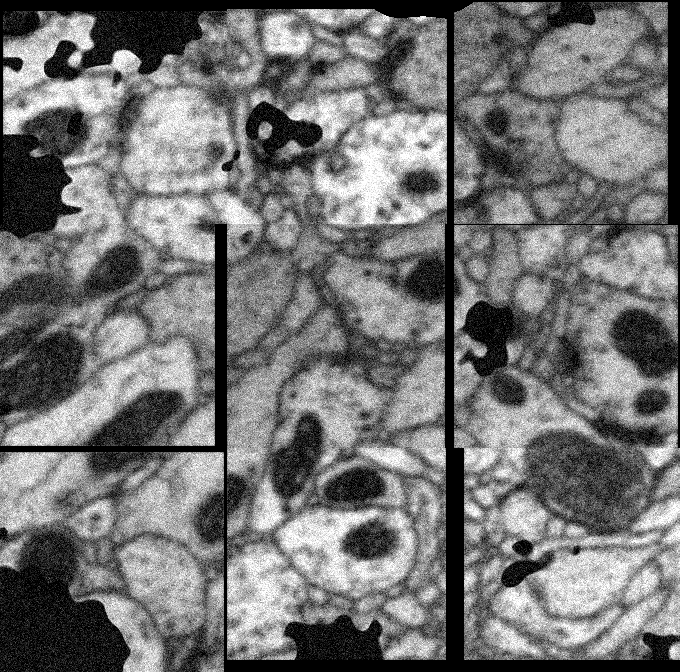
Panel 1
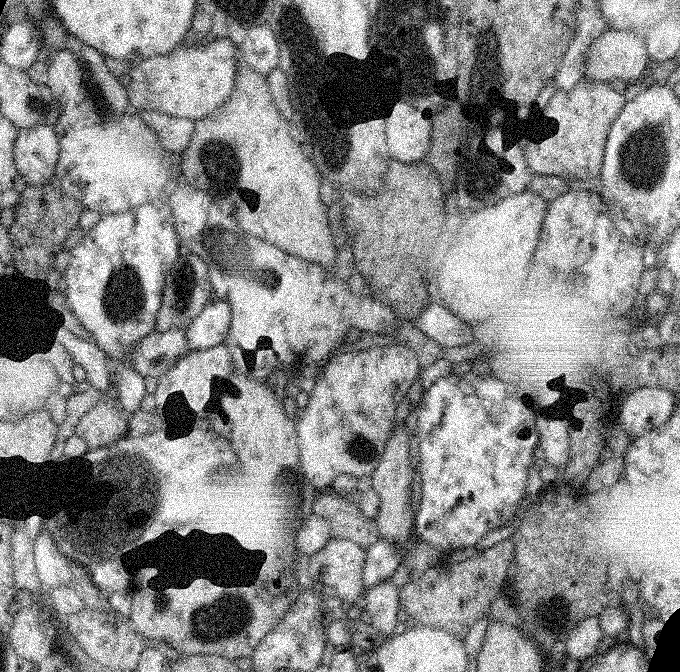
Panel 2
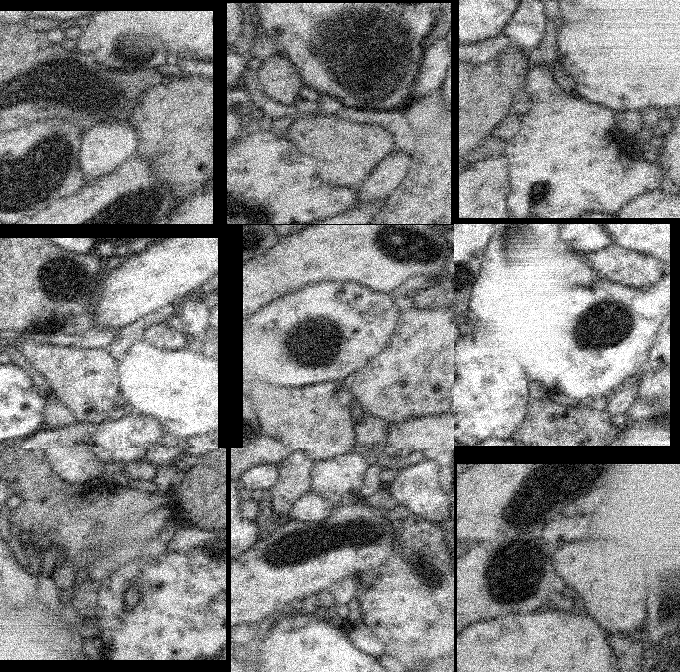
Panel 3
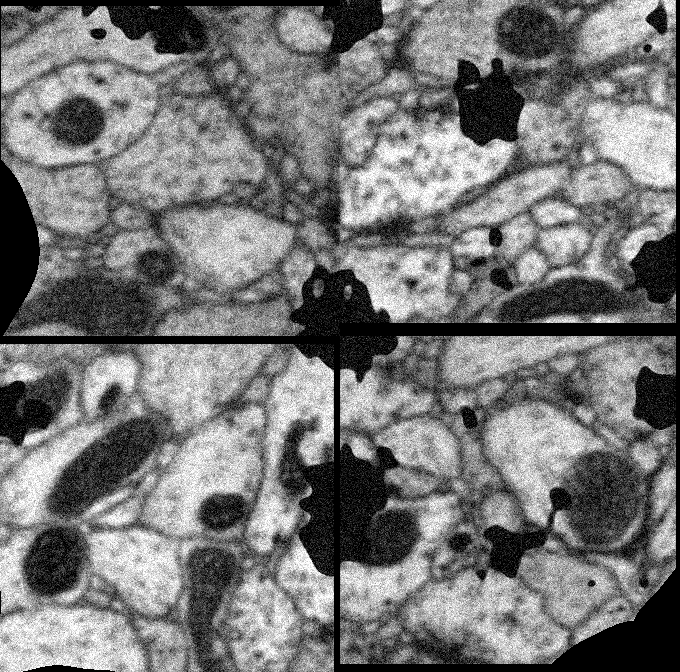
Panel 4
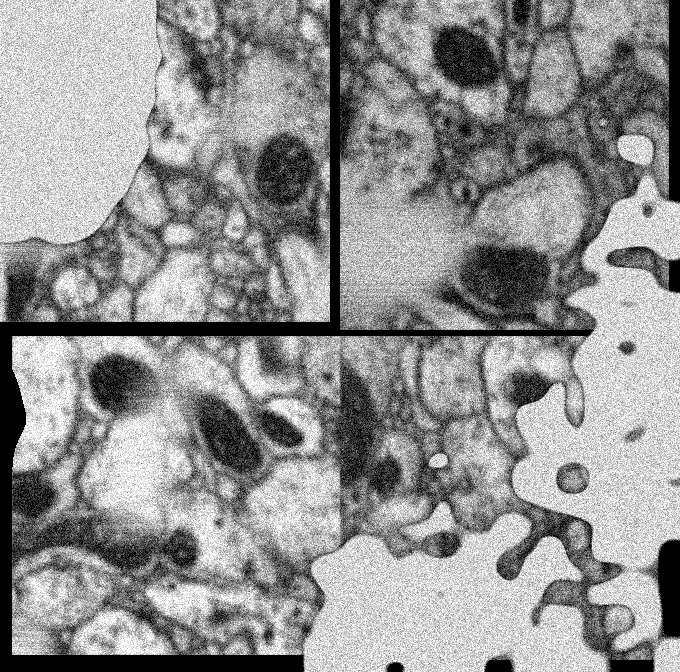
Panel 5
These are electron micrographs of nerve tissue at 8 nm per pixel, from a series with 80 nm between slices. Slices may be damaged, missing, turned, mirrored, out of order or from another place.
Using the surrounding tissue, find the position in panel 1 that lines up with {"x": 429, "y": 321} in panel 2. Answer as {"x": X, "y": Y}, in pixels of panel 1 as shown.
{"x": 285, "y": 258}

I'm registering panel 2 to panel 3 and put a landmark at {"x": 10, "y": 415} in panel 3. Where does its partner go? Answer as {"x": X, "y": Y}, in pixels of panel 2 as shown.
{"x": 439, "y": 518}

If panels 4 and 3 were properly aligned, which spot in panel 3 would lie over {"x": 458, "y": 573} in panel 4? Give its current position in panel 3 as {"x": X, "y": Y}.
{"x": 234, "y": 137}

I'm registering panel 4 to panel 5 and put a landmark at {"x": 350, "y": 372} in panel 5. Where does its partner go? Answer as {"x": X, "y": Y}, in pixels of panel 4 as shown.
{"x": 54, "y": 298}

